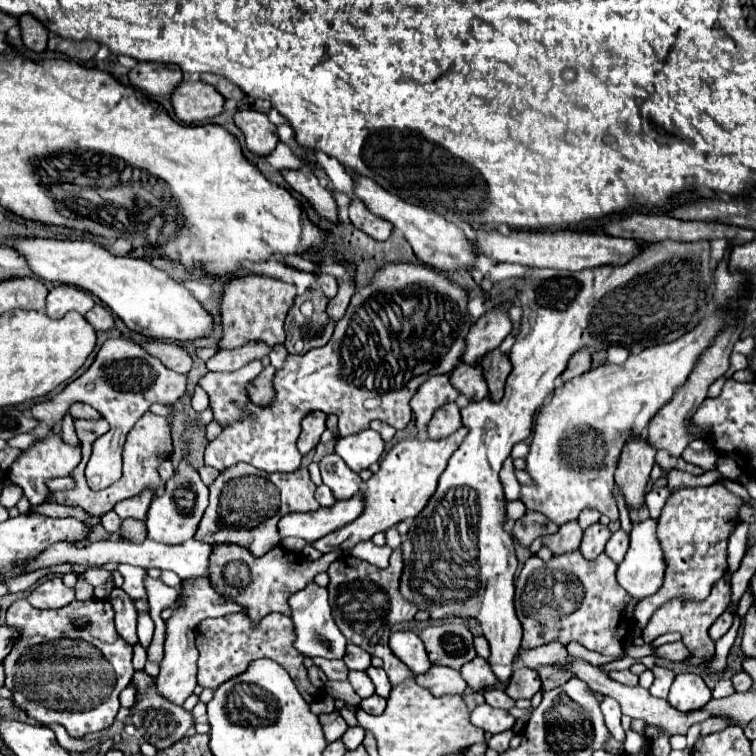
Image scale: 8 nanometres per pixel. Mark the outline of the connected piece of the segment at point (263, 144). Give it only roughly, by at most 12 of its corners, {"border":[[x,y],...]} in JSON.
{"border":[[237,111],[235,125],[247,149],[269,155],[279,143],[277,127],[261,111]]}

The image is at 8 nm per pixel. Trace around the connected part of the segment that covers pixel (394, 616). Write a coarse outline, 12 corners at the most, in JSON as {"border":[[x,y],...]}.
{"border":[[401,549],[377,569],[351,555],[329,567],[333,619],[383,659],[391,685],[411,669],[389,649],[419,607],[399,593]]}

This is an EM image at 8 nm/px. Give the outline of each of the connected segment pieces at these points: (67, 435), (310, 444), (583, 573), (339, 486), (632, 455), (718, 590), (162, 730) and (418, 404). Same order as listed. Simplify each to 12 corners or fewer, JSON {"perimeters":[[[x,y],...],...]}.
{"perimeters":[[[63,417],[63,439],[69,445],[77,445],[73,429],[73,417]],[[311,411],[301,421],[301,455],[317,447],[327,415]],[[605,553],[563,555],[583,585],[575,613],[535,621],[519,607],[521,649],[577,641],[621,655],[639,599]],[[335,453],[319,467],[323,483],[335,499],[361,491],[361,477],[351,473]],[[645,437],[627,441],[615,483],[629,507],[645,501],[657,451]],[[723,577],[703,601],[667,601],[643,629],[643,641],[679,631],[693,657],[709,657],[709,627],[727,609]],[[145,671],[133,675],[133,725],[157,749],[193,725],[191,713],[163,699]],[[447,373],[429,377],[411,407],[421,437],[435,409],[461,393]]]}

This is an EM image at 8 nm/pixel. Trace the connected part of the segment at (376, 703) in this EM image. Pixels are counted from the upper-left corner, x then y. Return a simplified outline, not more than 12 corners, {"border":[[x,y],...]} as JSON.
{"border":[[379,695],[361,701],[361,709],[381,715],[387,701]]}

